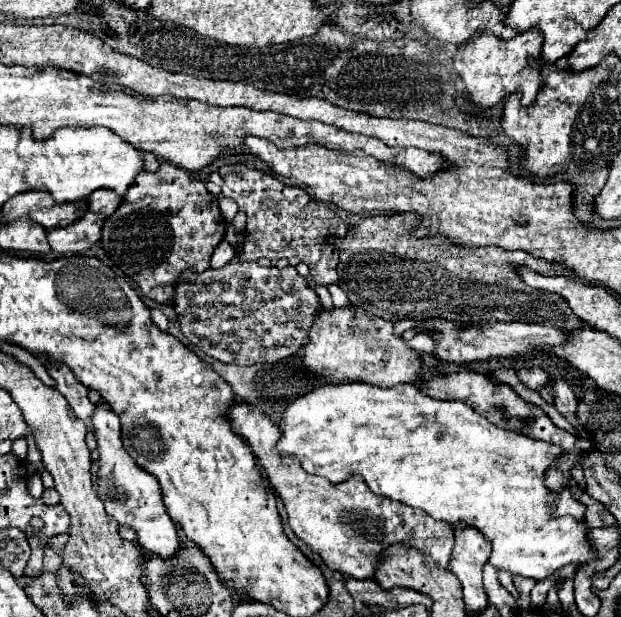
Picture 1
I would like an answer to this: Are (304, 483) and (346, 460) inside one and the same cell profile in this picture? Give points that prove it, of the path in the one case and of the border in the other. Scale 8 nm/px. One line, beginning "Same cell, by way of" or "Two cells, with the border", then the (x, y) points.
Two cells, with the border (300, 464), (306, 472), (324, 477), (332, 484), (340, 484), (340, 482), (344, 482), (344, 480), (348, 480), (352, 476), (359, 476)

